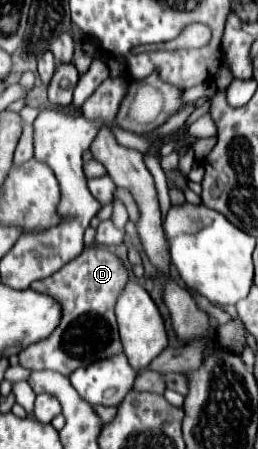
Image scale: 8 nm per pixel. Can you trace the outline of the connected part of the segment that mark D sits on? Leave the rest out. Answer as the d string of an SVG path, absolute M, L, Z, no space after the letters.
M93 244L49 278L33 282L33 290L53 296L63 306L63 320L53 336L25 348L19 354L21 366L27 366L29 370L47 368L69 377L77 368L121 354L123 344L119 340L113 308L127 278L127 268L119 256L103 244Z

